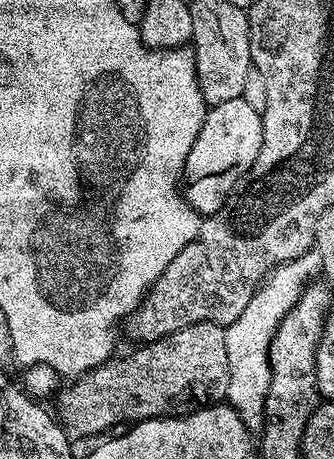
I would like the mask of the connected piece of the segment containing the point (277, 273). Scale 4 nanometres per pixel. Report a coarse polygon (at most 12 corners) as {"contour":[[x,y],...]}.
{"contour":[[279,264],[224,325],[229,407],[251,434],[265,421],[269,347],[318,275]]}

